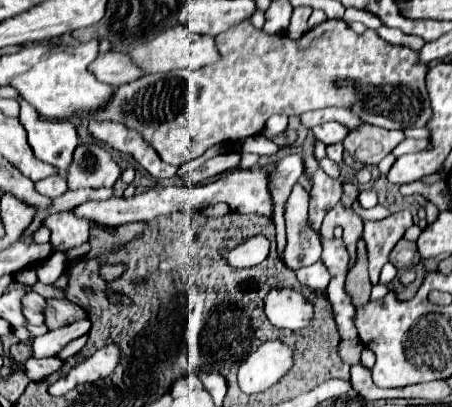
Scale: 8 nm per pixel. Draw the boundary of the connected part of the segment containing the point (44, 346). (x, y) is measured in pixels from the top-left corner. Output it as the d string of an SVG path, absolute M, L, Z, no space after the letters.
M83 319L83 321L75 321L71 325L47 331L41 337L35 337L31 341L33 345L33 357L53 357L57 355L71 339L81 337L83 333L87 333L91 329L91 321Z

